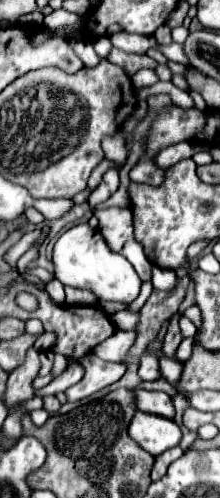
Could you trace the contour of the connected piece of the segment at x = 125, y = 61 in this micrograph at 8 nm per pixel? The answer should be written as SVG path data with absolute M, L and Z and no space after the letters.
M112 48L112 52L106 56L112 64L124 68L124 72L128 76L134 76L140 68L156 68L156 62L152 58L148 58L146 54L126 54L118 48Z

